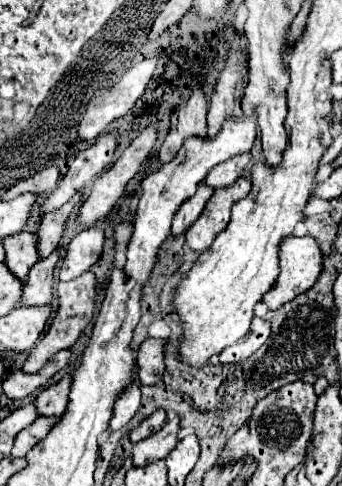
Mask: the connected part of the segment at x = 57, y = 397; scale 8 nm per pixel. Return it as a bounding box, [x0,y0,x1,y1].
[35,375,71,415]

